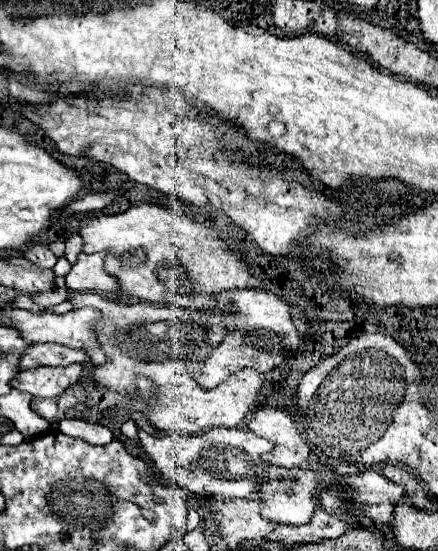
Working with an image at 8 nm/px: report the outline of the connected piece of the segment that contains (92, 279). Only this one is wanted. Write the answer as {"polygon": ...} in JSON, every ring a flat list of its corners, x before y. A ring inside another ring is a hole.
{"polygon":[[82,252,78,256,78,262,66,274,66,288,70,292,106,294,106,292,116,292,116,280,112,280,104,272,102,256,88,256]]}

